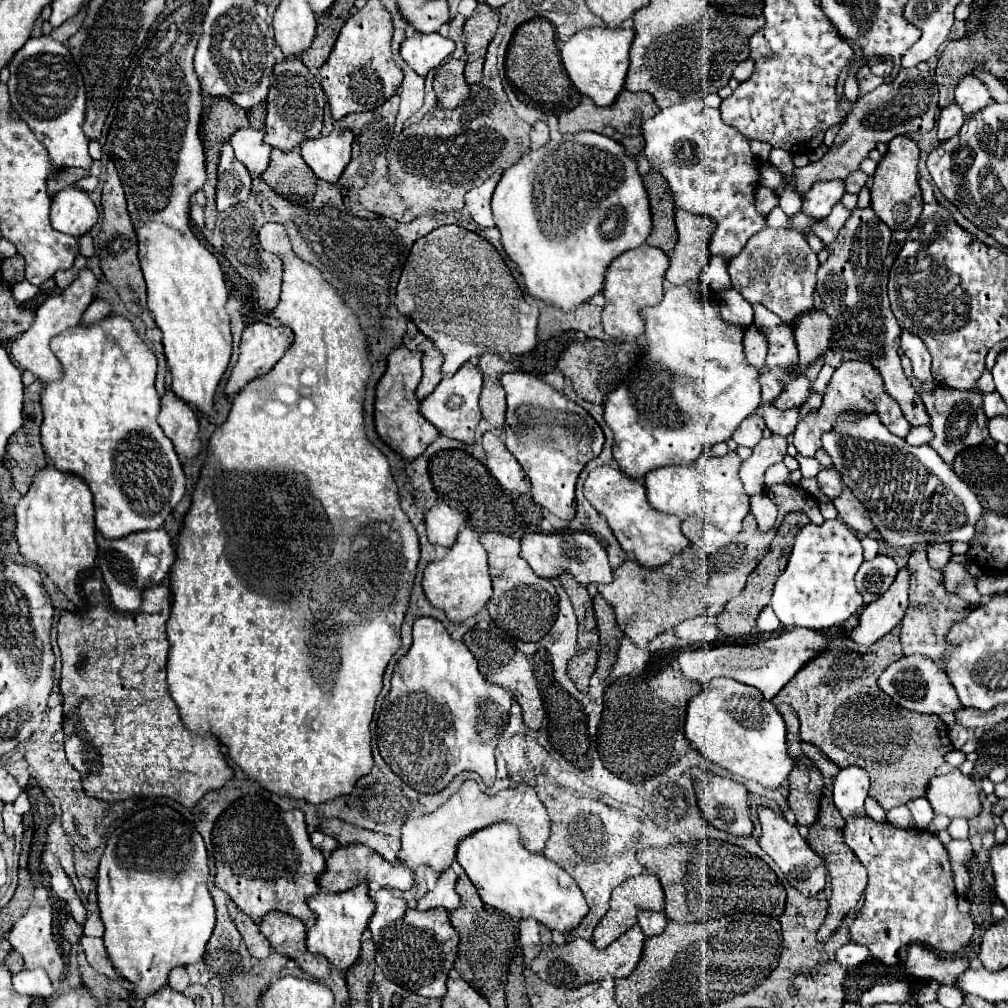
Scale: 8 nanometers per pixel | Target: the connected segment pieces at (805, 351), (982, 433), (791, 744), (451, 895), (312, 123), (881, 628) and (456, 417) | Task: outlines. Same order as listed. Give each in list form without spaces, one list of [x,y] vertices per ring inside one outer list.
[[[810,312],[796,320],[796,346],[800,352],[800,370],[806,370],[818,356],[830,350],[832,324],[824,312]]]
[[[910,378],[910,384],[916,388],[916,392],[920,394],[926,412],[930,416],[930,426],[934,428],[934,438],[930,442],[930,446],[942,456],[942,460],[946,460],[946,464],[954,464],[956,456],[964,450],[968,450],[970,446],[978,446],[984,442],[984,438],[988,436],[988,418],[982,410],[982,398],[974,392],[962,392],[952,388],[939,387],[934,392],[926,392],[922,390],[920,382],[916,378]]]
[[[780,704],[778,710],[788,728],[788,754],[794,760],[794,770],[790,772],[790,778],[788,778],[790,808],[794,810],[796,822],[800,826],[812,826],[818,818],[824,780],[818,768],[804,758],[804,752],[800,748],[802,738],[798,736],[800,732],[798,716],[794,716],[794,710],[788,704]]]
[[[448,868],[446,872],[440,874],[436,888],[430,890],[426,896],[422,896],[418,900],[418,910],[430,910],[430,908],[446,908],[446,910],[456,910],[460,906],[460,896],[456,894],[454,886],[456,886],[458,876],[454,874],[452,868]]]
[[[286,56],[282,62],[276,62],[272,74],[274,82],[270,84],[266,98],[268,114],[266,114],[264,142],[282,152],[288,152],[300,146],[304,140],[320,136],[326,94],[316,76],[302,64],[300,56]]]
[[[904,566],[898,570],[898,576],[888,588],[888,592],[876,602],[864,606],[858,616],[858,626],[842,628],[842,636],[862,646],[872,646],[874,642],[878,642],[886,632],[890,632],[902,622],[904,612],[908,608],[908,584],[910,568]]]
[[[466,362],[454,376],[440,380],[434,392],[420,402],[420,412],[428,422],[432,422],[440,430],[440,434],[454,440],[462,440],[466,444],[474,444],[474,430],[482,420],[478,406],[480,392],[482,392],[482,372],[478,366]]]

